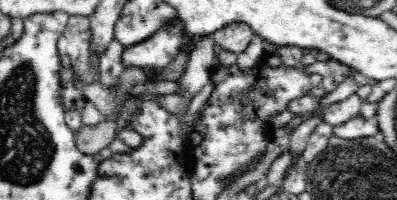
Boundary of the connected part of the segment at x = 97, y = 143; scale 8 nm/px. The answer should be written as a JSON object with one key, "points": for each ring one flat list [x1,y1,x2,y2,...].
{"points":[[119,107,117,117,109,122,104,120,95,127,83,125,83,128,74,136,78,150,86,155,95,156,104,148,109,147,116,137,118,127,116,121,121,110,122,108]]}

